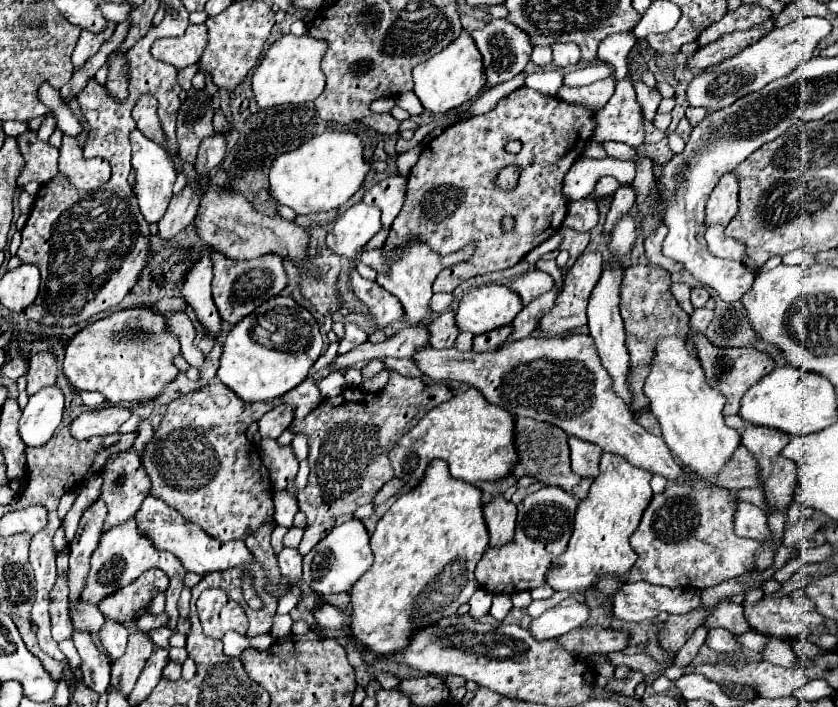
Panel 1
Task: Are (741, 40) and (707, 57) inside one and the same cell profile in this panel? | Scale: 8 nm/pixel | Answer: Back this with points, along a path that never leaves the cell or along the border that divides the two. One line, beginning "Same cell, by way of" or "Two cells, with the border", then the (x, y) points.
Same cell, by way of (706, 52)

